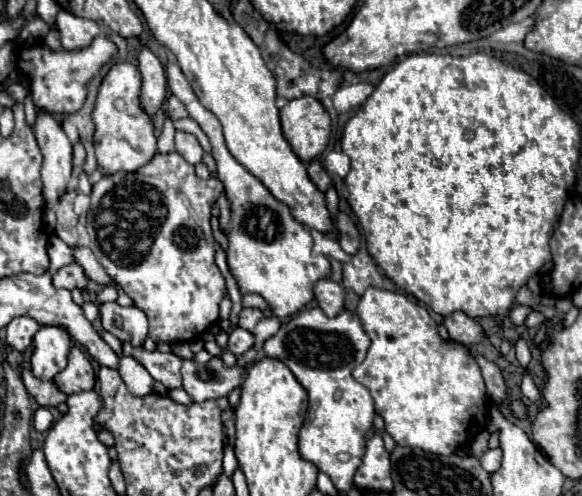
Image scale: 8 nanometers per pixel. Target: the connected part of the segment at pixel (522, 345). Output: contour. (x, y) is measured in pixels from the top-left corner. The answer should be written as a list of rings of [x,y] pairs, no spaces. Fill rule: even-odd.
[[[522,338],[515,344],[515,353],[520,366],[526,368],[532,359],[527,341]]]

